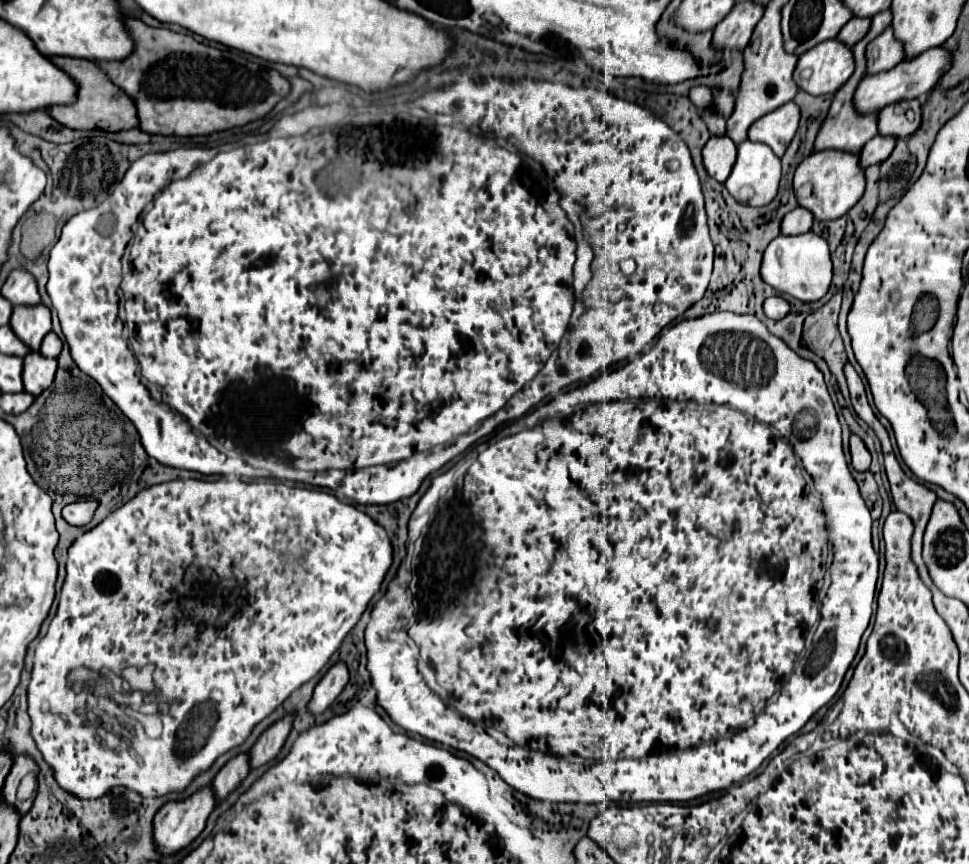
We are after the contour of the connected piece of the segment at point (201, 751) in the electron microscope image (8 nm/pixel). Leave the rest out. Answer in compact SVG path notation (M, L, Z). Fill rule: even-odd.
M219 479L219 481L171 481L171 483L161 483L153 485L149 489L143 489L137 497L133 497L129 503L113 511L103 523L99 523L93 531L87 531L75 539L75 543L69 547L69 557L67 557L67 577L65 585L61 591L59 599L59 609L57 609L47 637L39 641L39 647L35 651L35 661L33 661L33 673L31 673L31 683L29 683L29 715L33 721L31 735L43 753L45 761L53 767L57 783L69 791L75 793L79 799L97 799L105 795L111 787L115 785L125 785L131 787L133 791L141 793L143 797L161 797L171 791L183 791L195 775L201 771L209 769L213 761L229 751L231 747L241 745L253 727L265 719L277 705L281 705L293 689L297 689L301 683L307 683L313 679L319 669L329 661L329 657L341 647L345 635L355 627L363 611L367 609L369 599L379 591L387 569L391 567L391 541L389 535L383 531L379 523L375 523L367 513L359 511L357 507L339 501L335 495L325 493L325 491L313 491L313 489L303 489L303 487L287 487L285 483L245 483L245 481L229 481L229 479ZM235 577L245 591L243 593L243 605L239 611L231 617L231 621L223 629L213 629L215 619L219 617L219 605L235 605L235 599L229 597L223 601L217 597L215 601L199 601L199 599L189 599L187 595L197 589L197 597L203 593L211 593L213 587L219 587L223 581ZM77 665L87 665L91 669L113 669L119 673L125 667L145 667L145 665L155 665L153 671L153 681L155 689L159 689L159 695L169 701L171 709L167 715L161 715L163 719L163 733L157 739L147 737L145 729L131 719L129 715L121 715L121 707L115 705L113 701L101 701L101 697L91 695L87 689L79 695L73 693L69 687L67 675L71 669Z

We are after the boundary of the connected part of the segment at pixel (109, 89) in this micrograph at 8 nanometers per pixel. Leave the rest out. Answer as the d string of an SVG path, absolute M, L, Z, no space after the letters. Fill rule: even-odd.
M51 57L51 61L67 75L71 75L79 85L77 101L73 105L55 105L49 109L49 115L53 119L57 119L61 125L69 129L103 129L111 133L139 127L139 117L133 99L117 85L113 85L111 79L103 73L103 69L95 61L73 57Z

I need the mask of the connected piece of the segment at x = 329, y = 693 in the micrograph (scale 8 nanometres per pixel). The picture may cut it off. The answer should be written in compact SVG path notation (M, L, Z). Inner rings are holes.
M337 661L325 675L323 679L317 683L313 699L309 703L309 711L311 713L321 713L325 711L335 699L337 695L343 691L343 687L349 681L349 671L347 665L343 661Z

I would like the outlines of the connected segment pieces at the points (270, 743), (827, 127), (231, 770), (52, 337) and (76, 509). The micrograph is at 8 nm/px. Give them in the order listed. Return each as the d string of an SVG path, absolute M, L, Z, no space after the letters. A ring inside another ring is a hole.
M285 715L263 731L263 735L251 747L251 767L261 767L279 753L279 749L283 747L285 739L291 731L293 719L295 719L295 715Z
M883 11L883 13L877 13L873 17L873 23L871 23L871 29L869 33L857 43L853 45L853 55L855 55L855 73L849 77L849 81L835 93L833 97L833 103L831 103L831 109L829 109L829 115L827 119L823 121L823 127L817 135L817 141L815 141L815 151L819 149L849 149L849 151L859 151L863 149L863 145L877 135L877 117L879 113L855 113L855 105L853 105L853 95L855 95L855 89L859 85L859 81L865 77L865 47L869 41L873 41L877 35L883 33L883 29L891 25L891 11Z
M239 753L233 759L229 759L221 771L213 779L213 789L217 795L217 801L223 801L249 773L249 753Z
M49 331L47 337L43 337L43 343L41 343L39 351L41 351L45 357L57 357L57 355L61 353L61 347L63 347L61 339L59 339L53 331Z
M79 501L79 503L71 503L63 509L63 519L69 525L87 525L93 519L95 509L99 507L97 501Z

